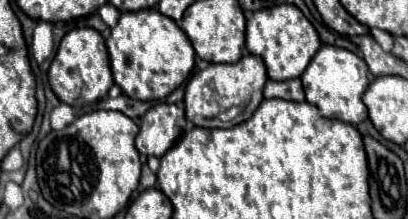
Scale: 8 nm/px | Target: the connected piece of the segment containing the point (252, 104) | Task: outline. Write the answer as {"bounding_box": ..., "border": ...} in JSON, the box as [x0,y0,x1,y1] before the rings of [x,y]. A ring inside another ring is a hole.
{"bounding_box":[186,54,268,126],"border":[[[244,54],[236,64],[210,64],[208,68],[192,74],[192,78],[186,84],[188,88],[186,118],[194,126],[202,126],[202,120],[212,120],[230,106],[238,106],[248,116],[252,116],[260,106],[260,102],[264,100],[262,90],[266,80],[268,80],[266,66],[262,64],[262,58],[254,54]]]}

